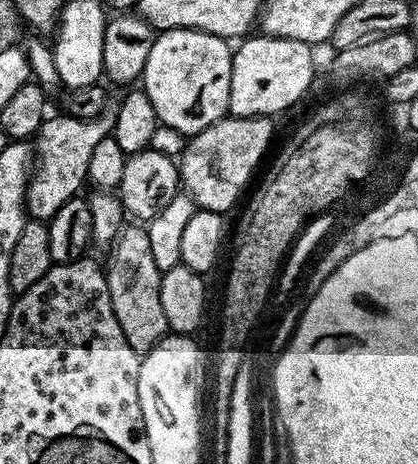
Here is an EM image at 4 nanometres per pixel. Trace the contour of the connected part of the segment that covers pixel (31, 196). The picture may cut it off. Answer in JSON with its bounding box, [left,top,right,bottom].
[25,113,114,221]

